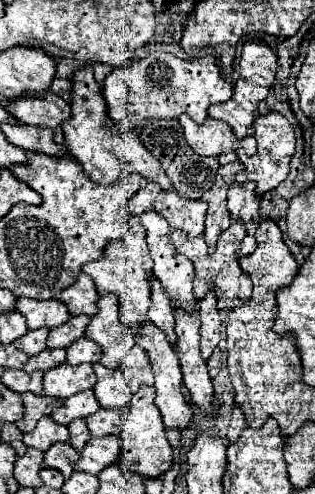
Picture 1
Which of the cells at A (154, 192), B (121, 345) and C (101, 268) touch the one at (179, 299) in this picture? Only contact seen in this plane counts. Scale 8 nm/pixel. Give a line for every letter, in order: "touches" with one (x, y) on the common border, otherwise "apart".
A: touches (158, 214)
B: apart
C: touches (151, 257)

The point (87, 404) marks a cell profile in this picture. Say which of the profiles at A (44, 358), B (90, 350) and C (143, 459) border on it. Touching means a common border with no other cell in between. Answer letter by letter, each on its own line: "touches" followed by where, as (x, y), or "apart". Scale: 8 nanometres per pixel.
A: apart
B: apart
C: apart

